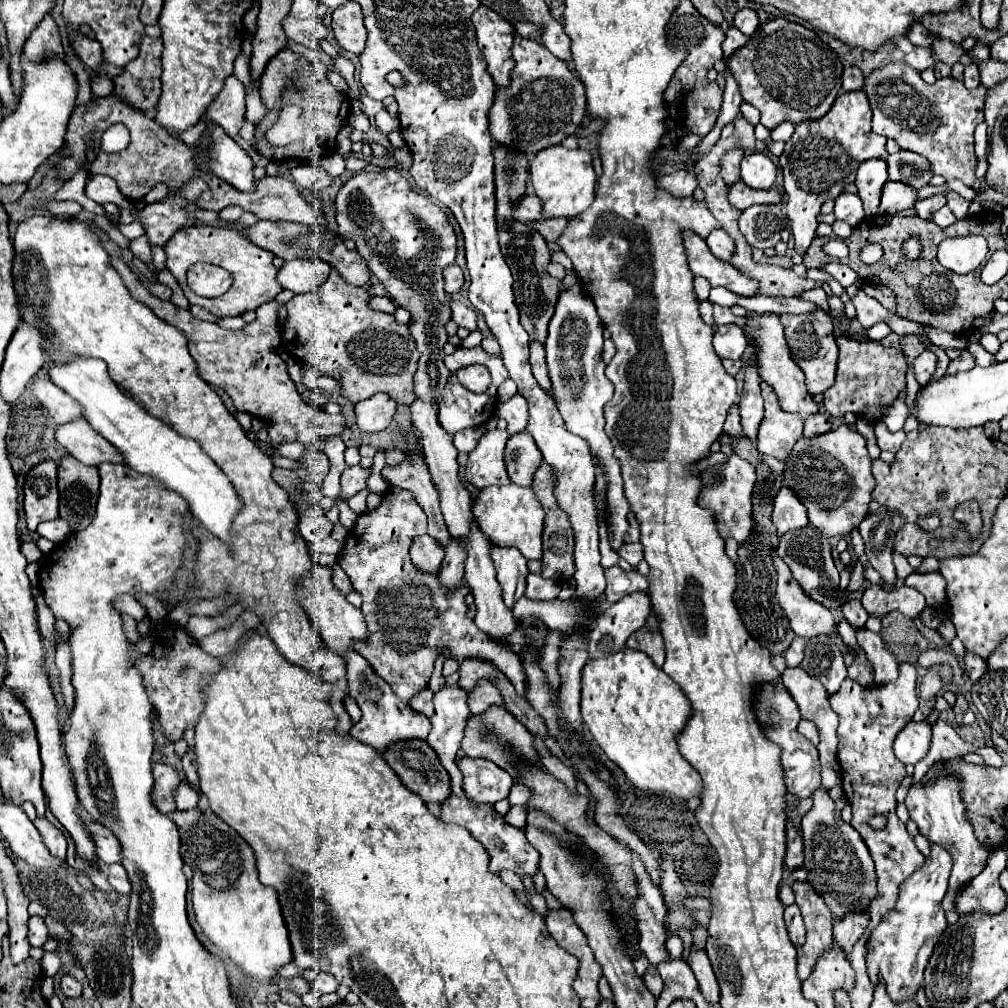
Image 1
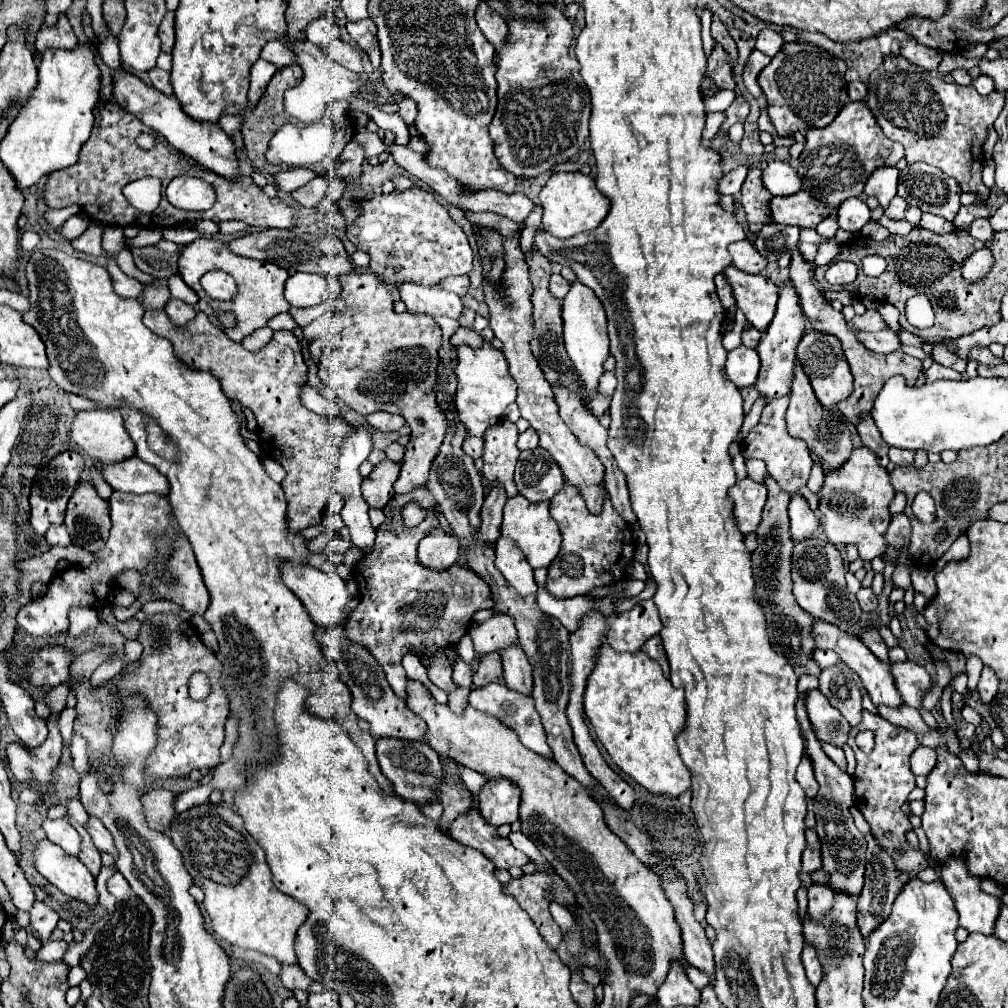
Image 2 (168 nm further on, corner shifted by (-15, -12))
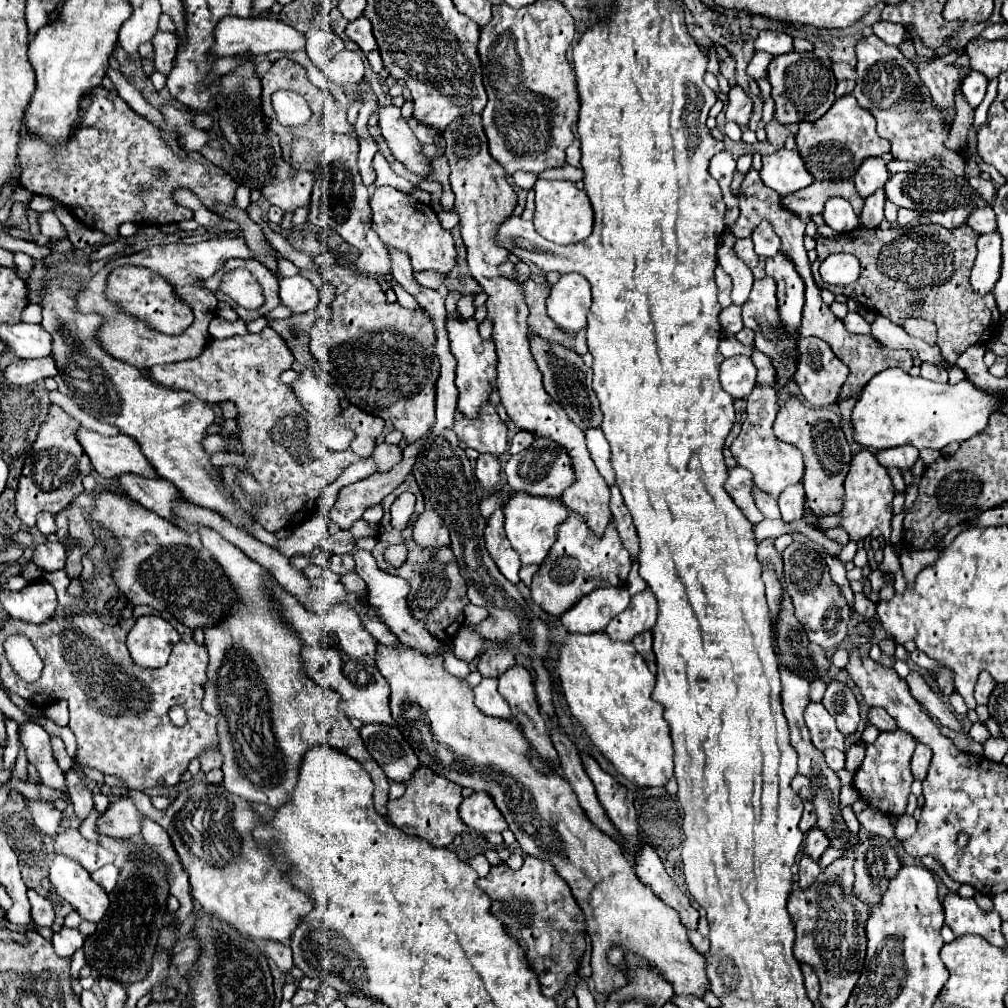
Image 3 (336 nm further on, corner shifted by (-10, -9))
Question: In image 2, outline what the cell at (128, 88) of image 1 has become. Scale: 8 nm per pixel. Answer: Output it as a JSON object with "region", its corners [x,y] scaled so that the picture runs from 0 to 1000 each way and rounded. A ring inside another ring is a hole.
{"region":[[[152,67],[152,69],[148,71],[148,77],[150,77],[150,83],[152,83],[158,91],[162,91],[162,93],[166,93],[166,95],[172,93],[170,79],[168,79],[168,71],[164,71],[164,69],[160,69],[160,67]]]}

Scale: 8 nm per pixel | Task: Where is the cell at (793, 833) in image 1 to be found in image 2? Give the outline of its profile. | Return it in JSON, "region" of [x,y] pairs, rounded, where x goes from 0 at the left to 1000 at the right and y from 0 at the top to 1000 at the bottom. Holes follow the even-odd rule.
{"region":[[[801,823],[801,841],[797,845],[797,865],[809,865],[814,861],[814,845],[813,831],[809,823]]]}

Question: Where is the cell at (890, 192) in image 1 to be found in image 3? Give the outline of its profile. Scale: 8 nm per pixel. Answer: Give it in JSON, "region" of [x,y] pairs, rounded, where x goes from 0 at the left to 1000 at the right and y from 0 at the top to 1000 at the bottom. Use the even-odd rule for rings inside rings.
{"region":[[[871,188],[867,193],[863,193],[859,197],[859,203],[855,207],[855,213],[853,213],[853,223],[855,225],[861,225],[861,227],[867,227],[875,221],[877,217],[877,201],[879,201],[879,193],[877,193],[877,188]]]}

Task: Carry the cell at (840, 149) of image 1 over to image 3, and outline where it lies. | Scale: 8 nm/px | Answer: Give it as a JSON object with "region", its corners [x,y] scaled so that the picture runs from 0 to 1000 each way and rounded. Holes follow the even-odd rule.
{"region":[[[847,94],[829,98],[819,114],[808,122],[794,122],[790,144],[800,168],[810,180],[833,180],[849,174],[851,166],[861,156],[877,156],[883,152],[883,140],[871,136],[867,116],[849,102]]]}

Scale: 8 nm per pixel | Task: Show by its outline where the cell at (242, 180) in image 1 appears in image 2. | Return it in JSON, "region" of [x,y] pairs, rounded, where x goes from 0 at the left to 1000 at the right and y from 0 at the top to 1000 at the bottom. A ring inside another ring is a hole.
{"region":[[[112,69],[112,79],[114,79],[114,99],[118,105],[122,105],[124,111],[130,111],[132,115],[136,115],[142,123],[146,123],[148,127],[158,131],[174,149],[191,157],[201,167],[205,167],[209,171],[217,171],[217,175],[225,175],[227,179],[237,175],[233,145],[231,145],[229,137],[217,127],[217,123],[195,121],[195,119],[188,117],[182,111],[182,107],[174,95],[158,93],[158,89],[154,89],[152,85],[146,85],[132,73],[126,73],[122,69]]]}

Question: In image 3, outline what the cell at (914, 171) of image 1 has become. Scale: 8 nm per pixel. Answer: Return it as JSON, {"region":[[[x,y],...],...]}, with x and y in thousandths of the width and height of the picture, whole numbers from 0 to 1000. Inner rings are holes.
{"region":[[[915,166],[905,172],[889,172],[881,178],[881,182],[877,184],[877,189],[879,189],[879,195],[891,205],[909,207],[921,221],[931,221],[938,227],[956,223],[960,207],[978,203],[956,176],[946,176],[940,168]]]}

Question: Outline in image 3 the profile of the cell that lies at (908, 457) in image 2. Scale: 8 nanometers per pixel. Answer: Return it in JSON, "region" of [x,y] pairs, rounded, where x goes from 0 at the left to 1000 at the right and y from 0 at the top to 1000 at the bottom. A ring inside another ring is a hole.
{"region":[[[905,441],[875,445],[875,447],[869,447],[869,455],[871,455],[873,461],[877,461],[877,463],[903,465],[903,463],[907,461],[907,457],[911,455],[911,445],[907,445]]]}

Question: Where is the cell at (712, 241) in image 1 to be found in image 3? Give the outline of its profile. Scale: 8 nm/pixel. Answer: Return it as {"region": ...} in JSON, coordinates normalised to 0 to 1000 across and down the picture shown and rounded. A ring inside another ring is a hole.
{"region":[[[730,237],[728,241],[728,251],[744,265],[748,267],[752,263],[752,253],[748,251],[748,245],[746,245],[746,239],[744,237]]]}

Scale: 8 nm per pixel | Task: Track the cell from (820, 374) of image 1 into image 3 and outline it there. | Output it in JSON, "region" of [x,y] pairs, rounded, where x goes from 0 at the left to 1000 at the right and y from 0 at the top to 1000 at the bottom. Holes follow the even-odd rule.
{"region":[[[792,334],[792,356],[790,356],[790,370],[786,372],[788,378],[794,382],[798,396],[806,404],[821,404],[829,400],[835,382],[839,380],[843,368],[841,364],[825,350],[823,342],[812,334]]]}

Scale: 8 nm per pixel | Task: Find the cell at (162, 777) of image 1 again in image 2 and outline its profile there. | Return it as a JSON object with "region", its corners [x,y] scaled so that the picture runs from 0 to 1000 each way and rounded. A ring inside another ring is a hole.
{"region":[[[150,782],[140,790],[146,819],[150,823],[154,823],[154,825],[166,825],[168,823],[168,817],[174,812],[172,794],[174,794],[174,788],[168,784],[152,784]]]}

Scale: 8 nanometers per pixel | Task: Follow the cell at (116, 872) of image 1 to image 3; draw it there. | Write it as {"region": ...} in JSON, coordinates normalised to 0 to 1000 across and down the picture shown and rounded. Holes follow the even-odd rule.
{"region":[[[103,858],[101,862],[97,862],[97,864],[91,866],[91,872],[93,872],[97,878],[101,878],[105,886],[109,886],[109,884],[113,882],[115,874],[117,874],[117,862],[115,862],[113,858]]]}

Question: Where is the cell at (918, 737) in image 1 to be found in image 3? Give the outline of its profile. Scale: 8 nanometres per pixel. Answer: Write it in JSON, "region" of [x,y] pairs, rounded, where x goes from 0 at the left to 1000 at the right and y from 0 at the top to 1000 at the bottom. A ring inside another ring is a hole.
{"region":[[[911,737],[909,745],[905,749],[905,769],[907,769],[907,773],[917,773],[919,771],[923,753],[925,753],[925,743]]]}

